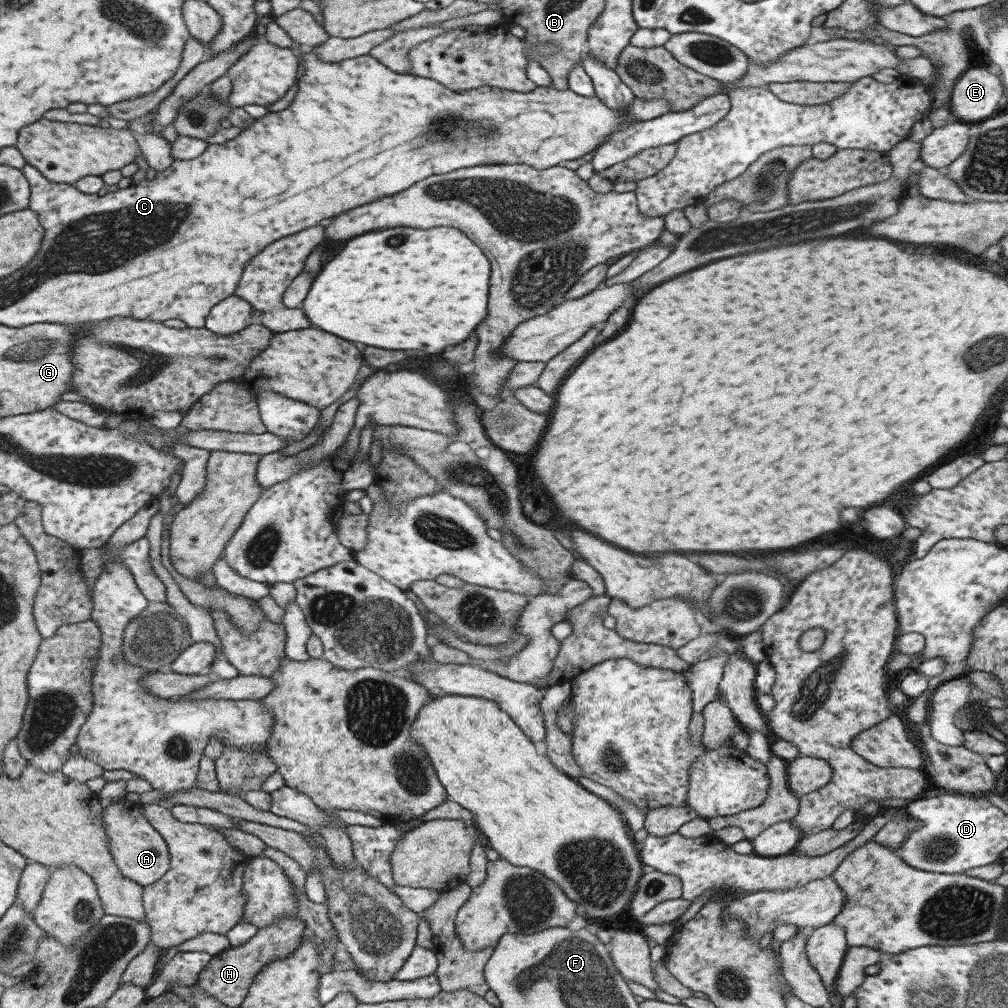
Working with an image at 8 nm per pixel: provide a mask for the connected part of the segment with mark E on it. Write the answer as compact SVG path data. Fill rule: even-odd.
M971 67L955 81L947 106L955 120L977 123L995 112L1002 94L999 76Z

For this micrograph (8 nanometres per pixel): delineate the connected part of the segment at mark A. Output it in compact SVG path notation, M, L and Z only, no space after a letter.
M119 799L102 808L101 820L107 836L107 848L119 869L129 880L142 887L155 882L169 868L169 854L163 837L149 825L145 815L141 813L141 802Z

